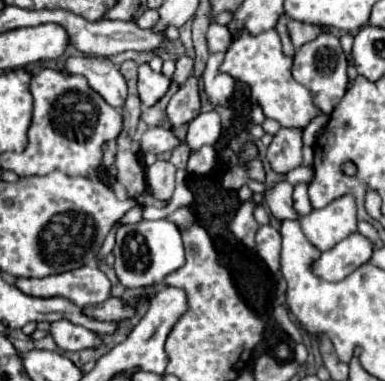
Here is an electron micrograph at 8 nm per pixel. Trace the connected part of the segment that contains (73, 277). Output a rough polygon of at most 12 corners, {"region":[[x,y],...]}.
{"region":[[96,266],[50,278],[18,278],[24,294],[62,296],[78,308],[110,298]]}

